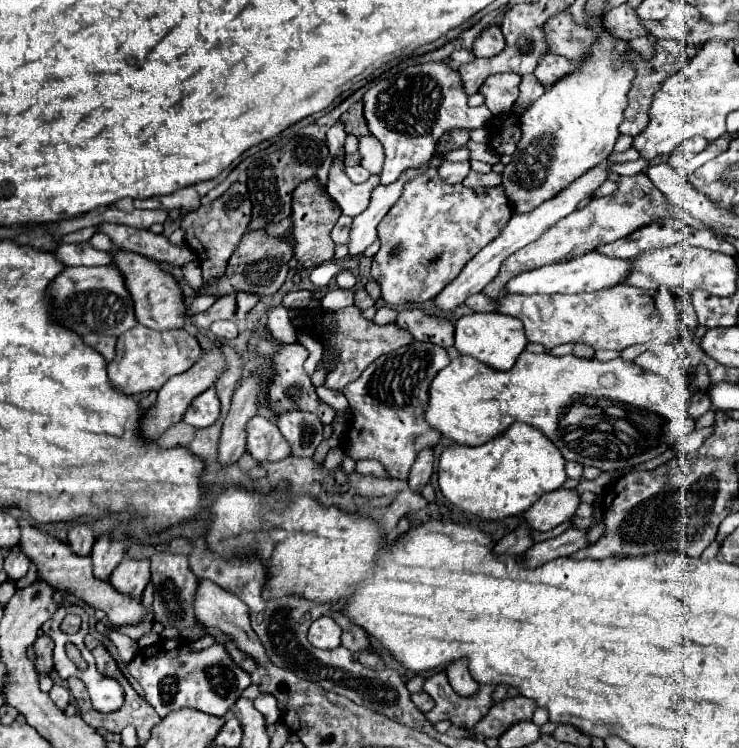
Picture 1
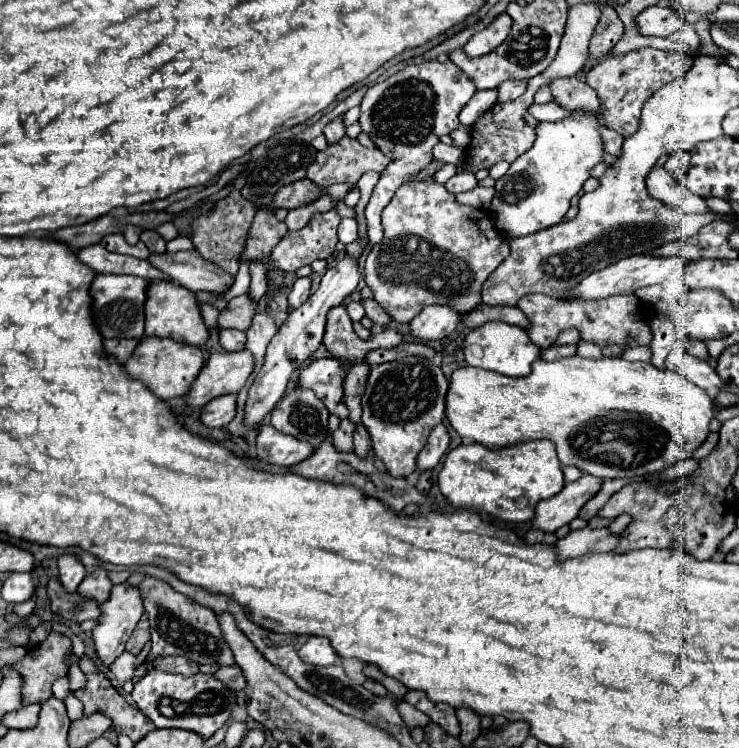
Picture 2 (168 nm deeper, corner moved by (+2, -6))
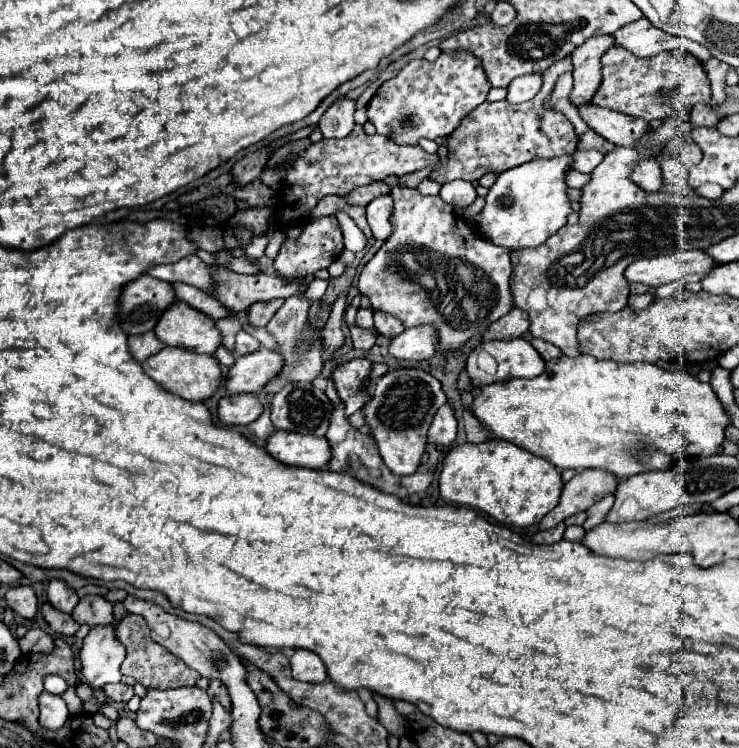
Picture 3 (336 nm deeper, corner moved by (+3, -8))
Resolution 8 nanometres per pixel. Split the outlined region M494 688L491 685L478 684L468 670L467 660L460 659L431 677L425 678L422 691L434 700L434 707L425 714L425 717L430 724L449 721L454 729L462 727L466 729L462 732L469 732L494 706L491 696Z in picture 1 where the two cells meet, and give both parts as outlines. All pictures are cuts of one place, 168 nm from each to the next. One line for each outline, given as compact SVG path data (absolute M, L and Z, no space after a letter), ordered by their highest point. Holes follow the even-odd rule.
M460 659L444 669L447 679L457 695L468 698L480 690L479 684L468 670L467 660Z
M444 669L434 673L431 677L425 678L422 691L425 691L434 700L434 707L425 714L426 719L430 724L435 724L439 721L449 721L454 729L462 727L462 729L466 729L466 731L462 732L469 732L494 706L491 695L495 687L482 684L479 684L479 686L480 690L476 694L464 698L461 695L457 695L454 689L452 689Z

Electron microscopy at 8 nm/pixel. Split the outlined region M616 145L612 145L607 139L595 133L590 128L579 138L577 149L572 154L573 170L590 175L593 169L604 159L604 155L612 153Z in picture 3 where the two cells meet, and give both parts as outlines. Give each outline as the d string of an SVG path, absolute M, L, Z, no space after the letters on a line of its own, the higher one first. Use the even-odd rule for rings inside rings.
M589 128L588 131L584 132L583 137L579 138L577 148L584 151L596 149L603 155L607 155L616 149L616 145L612 145L607 139Z
M577 148L575 153L572 154L571 167L573 170L579 171L580 173L590 175L591 171L597 168L597 165L601 163L604 157L605 156L596 149L589 149L588 151L584 151Z

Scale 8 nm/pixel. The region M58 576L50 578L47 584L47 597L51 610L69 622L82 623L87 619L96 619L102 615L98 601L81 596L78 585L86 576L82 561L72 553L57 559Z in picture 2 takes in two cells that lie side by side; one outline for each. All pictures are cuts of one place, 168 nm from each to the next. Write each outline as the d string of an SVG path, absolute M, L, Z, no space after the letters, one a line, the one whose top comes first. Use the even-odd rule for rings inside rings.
M72 553L59 556L57 561L58 576L65 591L77 592L78 585L86 576L86 569L82 561Z
M59 576L48 580L47 591L51 610L64 620L80 624L87 619L98 620L102 615L98 601L78 592L65 591Z

